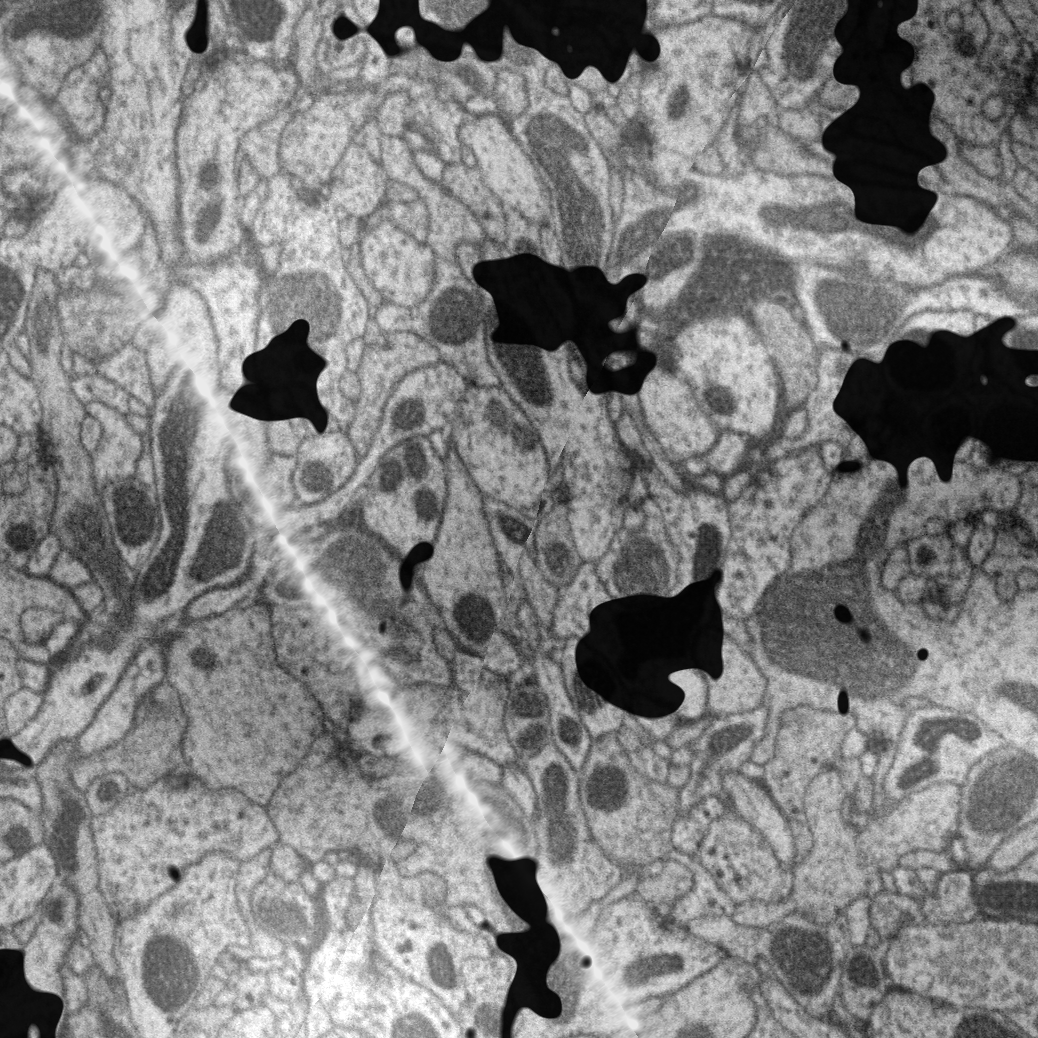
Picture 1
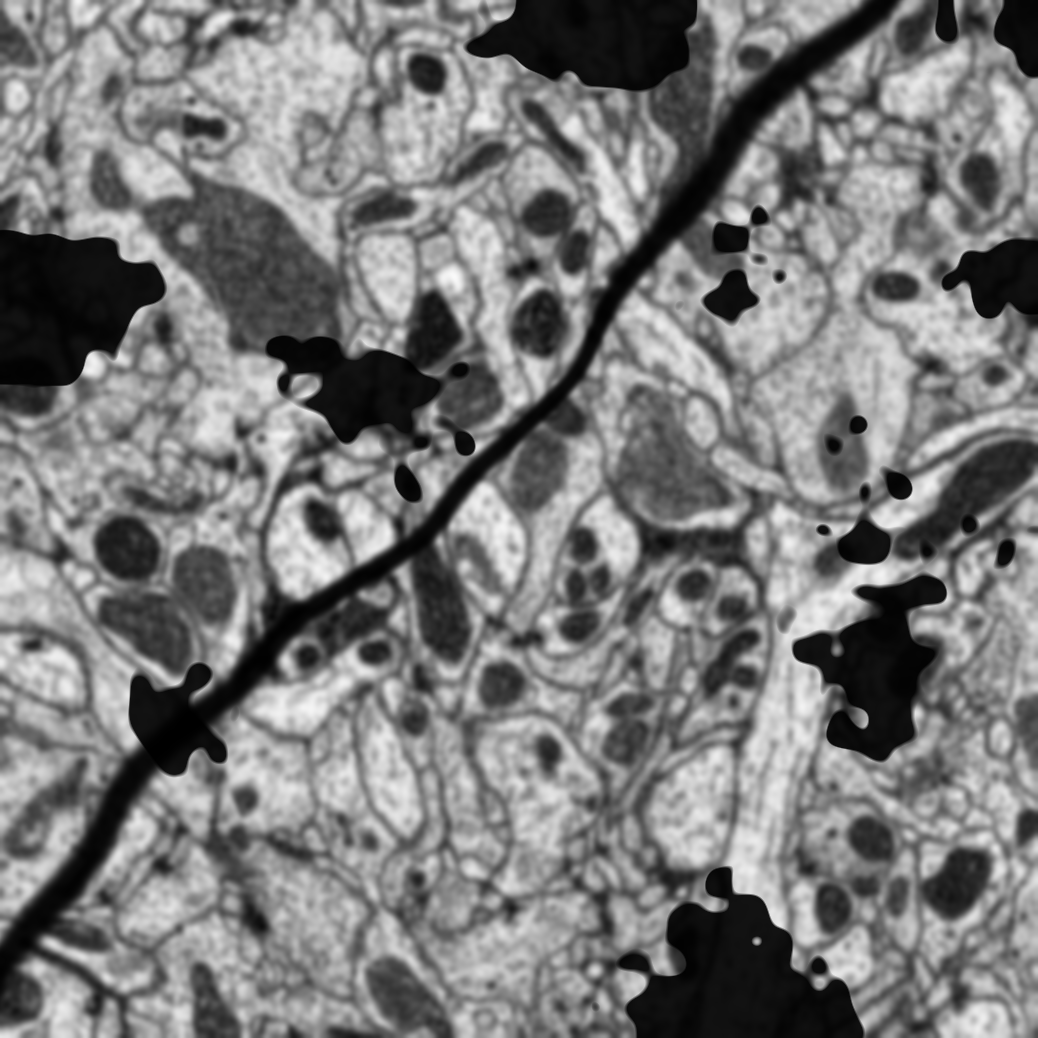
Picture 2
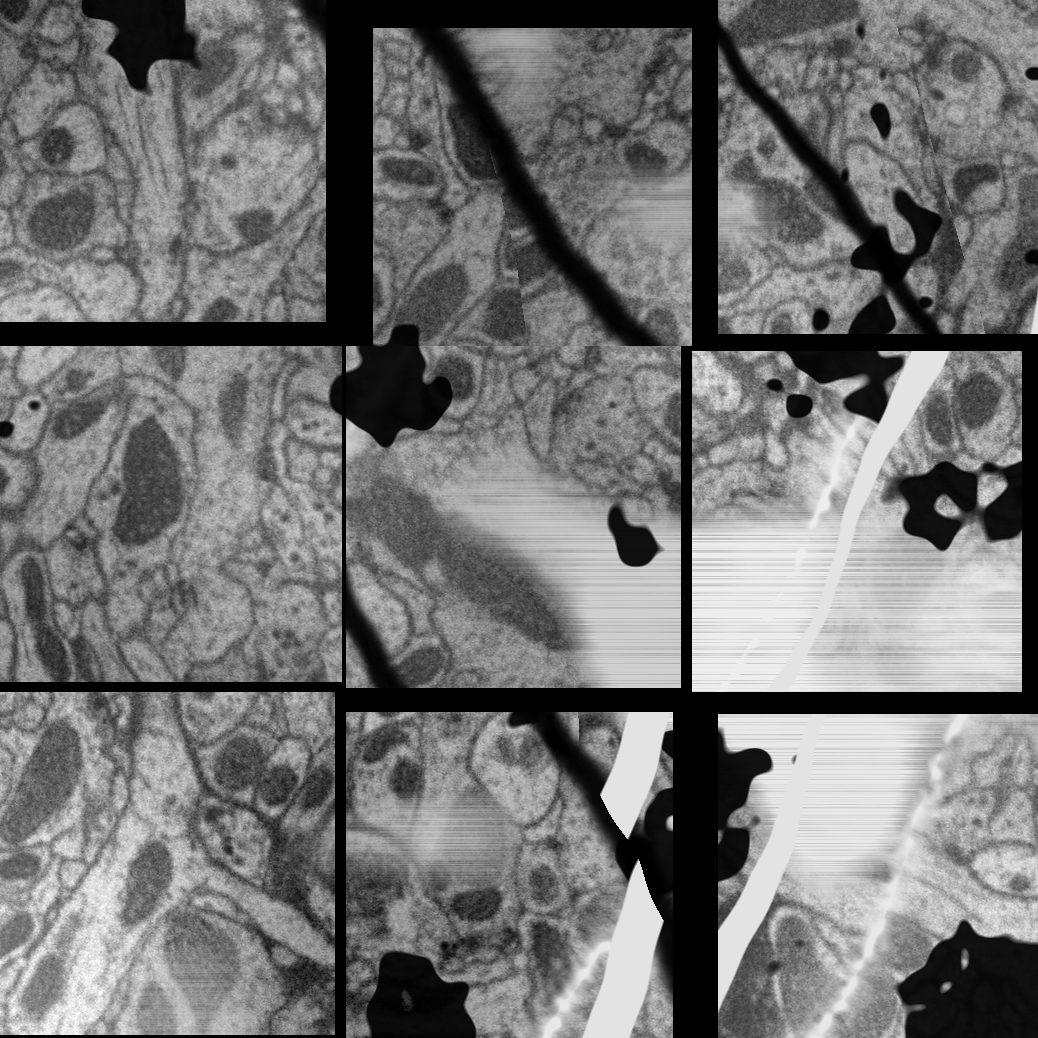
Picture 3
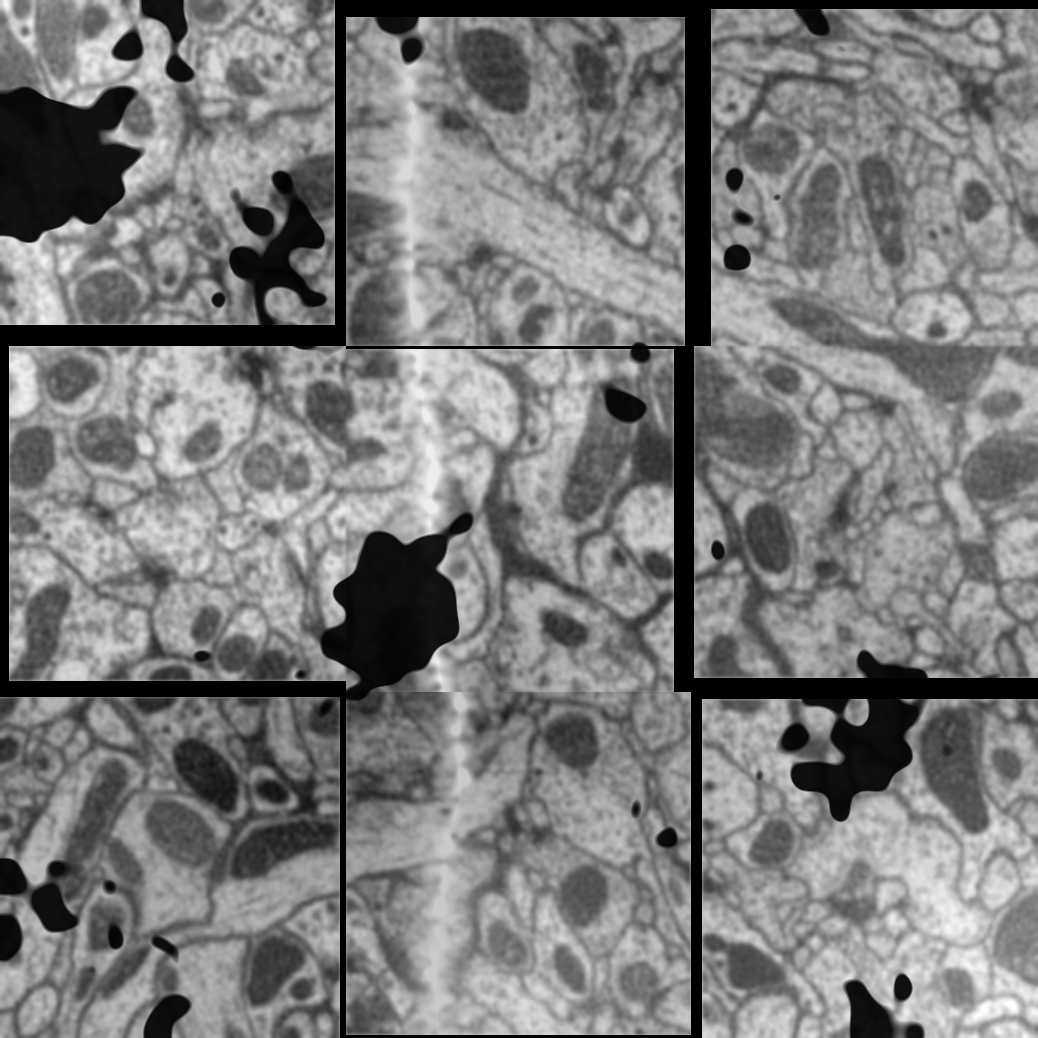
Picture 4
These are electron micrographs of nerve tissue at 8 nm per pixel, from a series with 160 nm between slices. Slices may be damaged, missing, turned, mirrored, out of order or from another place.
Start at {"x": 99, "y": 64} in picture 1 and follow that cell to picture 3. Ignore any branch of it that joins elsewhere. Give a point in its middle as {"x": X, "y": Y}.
{"x": 56, "y": 26}

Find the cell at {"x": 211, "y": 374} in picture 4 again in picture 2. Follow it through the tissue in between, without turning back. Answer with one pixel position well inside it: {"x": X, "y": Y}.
{"x": 688, "y": 814}

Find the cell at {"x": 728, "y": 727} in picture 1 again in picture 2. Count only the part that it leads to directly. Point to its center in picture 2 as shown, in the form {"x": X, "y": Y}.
{"x": 395, "y": 209}

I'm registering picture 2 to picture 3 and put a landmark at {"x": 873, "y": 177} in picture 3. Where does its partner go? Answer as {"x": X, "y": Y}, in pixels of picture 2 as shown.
{"x": 381, "y": 757}

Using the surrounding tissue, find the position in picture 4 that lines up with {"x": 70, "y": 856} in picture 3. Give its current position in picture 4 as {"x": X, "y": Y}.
{"x": 34, "y": 747}

